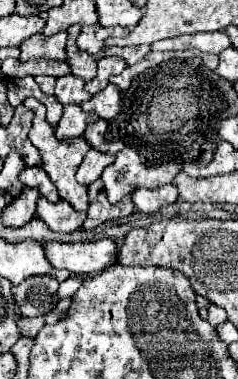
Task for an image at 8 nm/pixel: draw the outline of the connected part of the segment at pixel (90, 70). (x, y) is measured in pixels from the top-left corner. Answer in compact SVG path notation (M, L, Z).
M74 24L68 28L68 44L66 44L66 54L68 54L68 64L72 68L72 74L84 78L84 80L92 80L96 76L96 58L90 56L88 52L82 52L76 46L76 38L80 34L82 26Z

